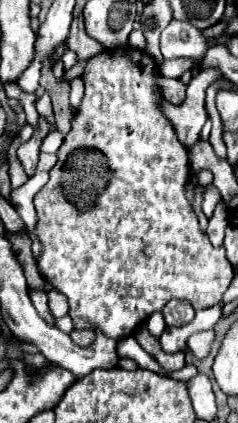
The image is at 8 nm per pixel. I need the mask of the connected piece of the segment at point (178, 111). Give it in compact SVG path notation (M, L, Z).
M217 68L201 70L197 76L191 78L191 82L187 86L187 98L179 106L161 98L161 112L171 120L171 124L179 132L177 134L179 140L187 148L199 140L199 132L201 132L203 124L207 122L205 90L217 78L221 78L221 72L217 72Z

